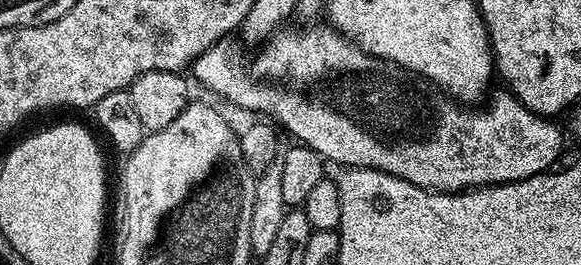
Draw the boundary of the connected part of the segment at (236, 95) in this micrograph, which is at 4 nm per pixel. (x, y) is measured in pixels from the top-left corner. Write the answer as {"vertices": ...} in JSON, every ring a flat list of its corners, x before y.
{"vertices":[[307,24,302,28,295,28,299,30,280,29,256,49,260,50,256,52,255,58,246,58,239,51,240,43,238,41,235,43,236,39,234,37,222,38,221,41,214,42,201,57,195,59,193,63,195,78,205,89,212,90,215,94,220,94,225,101,232,102,233,105,240,106,243,110,256,110,259,113,256,115,266,116,268,119,278,123,280,127,283,125,288,130,286,133,296,143,310,146,328,163,336,162,336,167,364,166,367,170,380,170,386,174,397,176,401,180,409,180,409,184,417,184,417,188,425,188,440,194,458,194,476,186,500,186,506,182,525,180,538,174,548,173,556,165,554,162,558,160,559,153,563,150,564,134,561,126,561,131,559,131,559,126,555,123,558,121,541,114,535,114,529,108,525,108,520,104,518,98,506,89,500,88,495,95,492,93,478,108,468,108,466,105,460,104,454,98,444,94,438,86,431,85,426,78,421,78,418,74,411,73,410,70,403,70,392,62,386,62,380,58,374,58,371,54,366,54,357,43,352,42,344,34,340,34,334,26,330,24,319,25]]}

